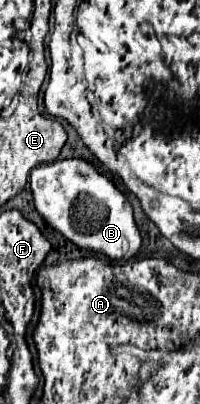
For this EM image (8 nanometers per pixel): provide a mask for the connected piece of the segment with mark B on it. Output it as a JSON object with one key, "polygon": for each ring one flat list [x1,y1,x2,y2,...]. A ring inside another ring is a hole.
{"polygon":[[66,158,40,164,30,174,30,190,44,220,78,248,98,252,108,260,130,260,138,252,142,236,134,222,132,206,126,206,124,194,90,162]]}

